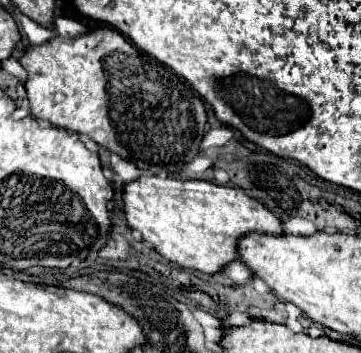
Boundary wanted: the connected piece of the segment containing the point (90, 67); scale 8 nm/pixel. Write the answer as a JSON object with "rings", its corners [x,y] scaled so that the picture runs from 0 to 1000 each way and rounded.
{"rings":[[[266,79],[205,113],[155,102],[116,130],[83,130],[55,181],[78,204],[72,266],[89,329],[188,374],[238,380],[266,408],[377,465],[393,487],[499,493],[521,459],[554,436],[554,402],[571,380],[571,306],[554,266],[493,210],[421,159],[377,142],[327,85]]]}

